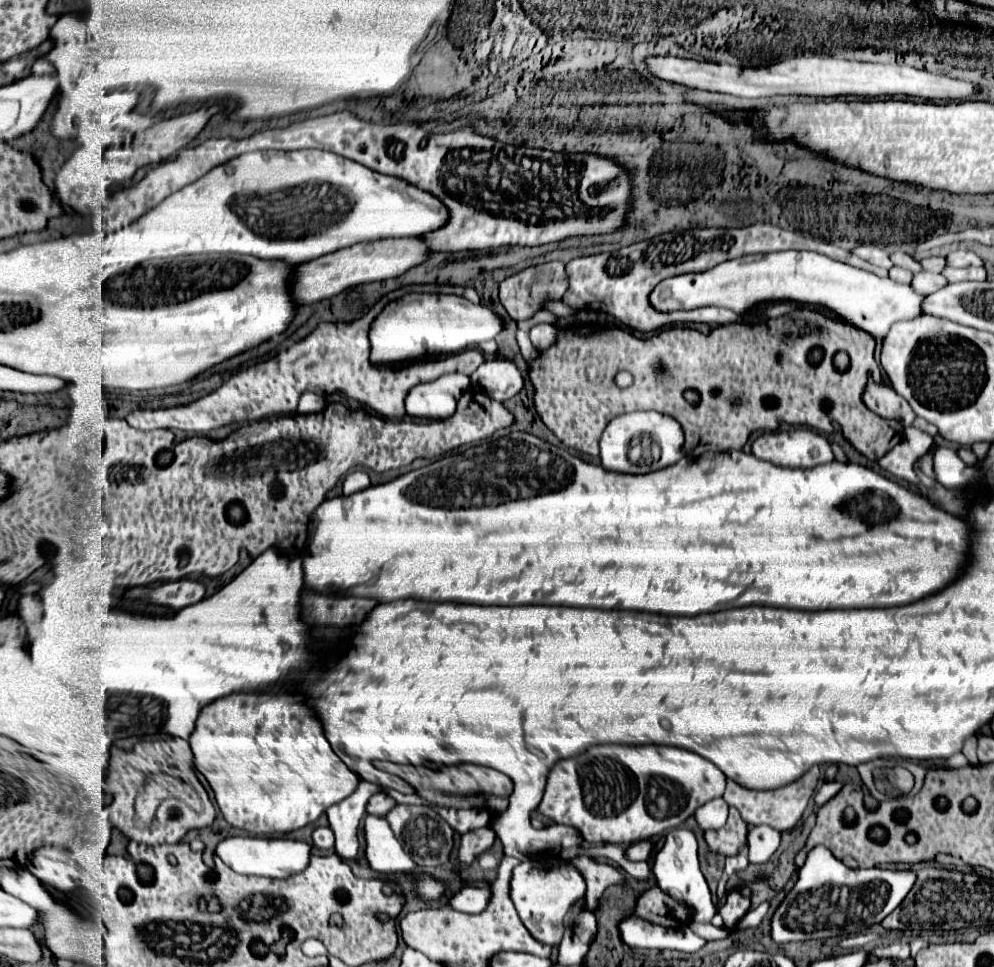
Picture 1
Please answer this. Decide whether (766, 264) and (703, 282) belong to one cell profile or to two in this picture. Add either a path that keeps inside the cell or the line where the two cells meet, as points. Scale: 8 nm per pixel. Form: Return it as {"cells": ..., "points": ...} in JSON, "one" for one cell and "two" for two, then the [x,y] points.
{"cells":"one","points":[[735,274]]}

